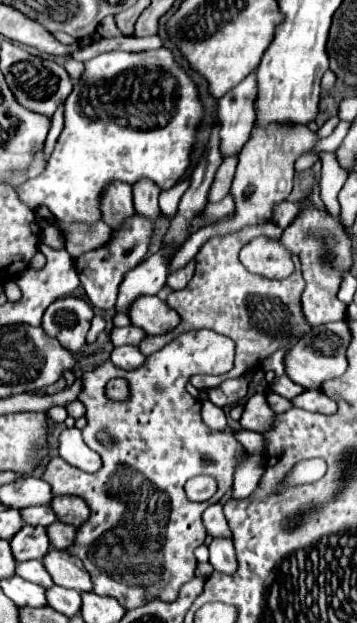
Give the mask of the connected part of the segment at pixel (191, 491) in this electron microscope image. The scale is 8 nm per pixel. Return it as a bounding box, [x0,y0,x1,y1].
[184,475,217,502]

